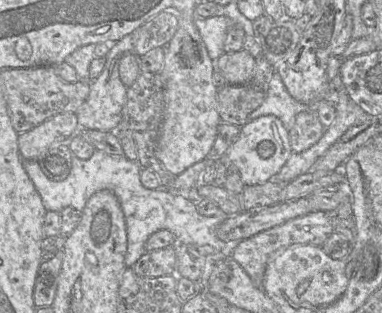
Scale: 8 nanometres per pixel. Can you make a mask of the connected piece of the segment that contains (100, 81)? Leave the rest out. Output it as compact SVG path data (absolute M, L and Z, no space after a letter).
M130 33L118 41L106 54L105 65L101 74L91 80L90 92L86 101L76 111L80 129L111 131L121 121L121 114L126 103L127 87L119 76L119 62L125 53L134 52L133 34Z

